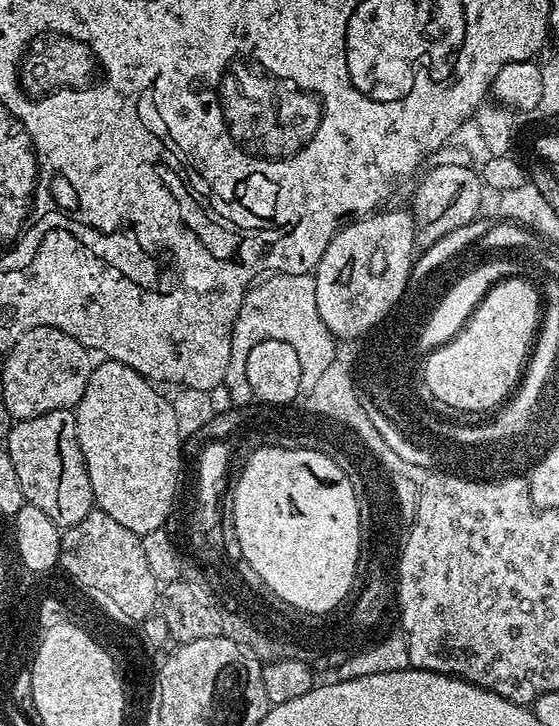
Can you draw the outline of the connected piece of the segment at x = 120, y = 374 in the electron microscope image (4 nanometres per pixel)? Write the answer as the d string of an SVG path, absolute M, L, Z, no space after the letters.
M104 358L101 361L101 364L99 361L93 367L90 382L86 382L86 394L82 394L82 398L76 403L74 409L76 425L78 426L78 446L82 446L86 470L90 474L90 486L92 487L95 507L99 511L110 514L110 518L114 518L114 522L120 520L161 520L163 522L164 513L168 510L169 500L172 499L172 489L182 483L182 476L180 476L180 443L182 443L182 437L178 432L174 409L170 406L167 398L164 397L163 391L153 381L147 380L142 374L138 374L138 370L134 370L117 360Z

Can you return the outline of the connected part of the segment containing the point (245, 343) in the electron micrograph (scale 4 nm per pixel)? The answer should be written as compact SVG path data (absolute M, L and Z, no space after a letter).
M272 274L259 282L253 283L244 293L244 301L238 310L238 318L232 331L230 346L230 366L226 366L226 374L222 385L228 391L231 402L236 406L247 405L250 400L248 383L246 382L246 358L250 358L250 350L263 340L290 342L298 353L298 362L306 364L304 380L308 384L316 380L316 376L325 379L333 369L338 358L338 341L322 322L322 314L318 314L318 298L316 297L316 277L312 274Z

